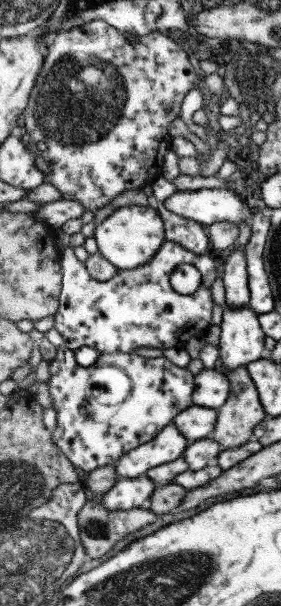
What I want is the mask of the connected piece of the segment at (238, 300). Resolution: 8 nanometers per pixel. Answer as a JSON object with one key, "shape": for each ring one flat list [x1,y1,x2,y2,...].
{"shape":[[238,248,227,257,223,268,226,308,247,308,250,306,250,290,243,248]]}

